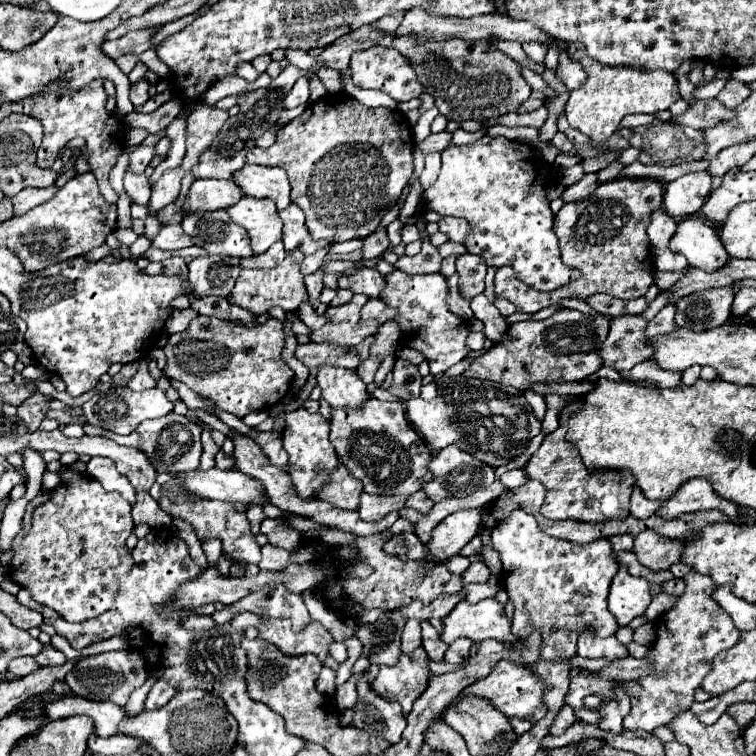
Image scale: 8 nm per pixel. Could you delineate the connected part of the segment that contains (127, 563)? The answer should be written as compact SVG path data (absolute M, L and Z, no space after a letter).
M64 466L58 474L60 484L52 490L52 496L46 502L34 508L30 528L26 530L22 524L22 530L12 540L14 556L10 562L10 574L6 576L26 588L32 600L56 610L66 622L84 622L108 610L110 598L116 594L118 578L134 566L132 552L126 548L126 538L134 530L130 516L132 506L118 492L104 490L96 478L74 474L68 466Z

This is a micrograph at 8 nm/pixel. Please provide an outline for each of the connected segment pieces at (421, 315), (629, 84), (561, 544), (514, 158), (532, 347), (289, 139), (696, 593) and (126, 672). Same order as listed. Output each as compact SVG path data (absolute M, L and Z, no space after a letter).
M392 270L386 276L386 282L388 284L380 296L384 300L388 300L390 306L398 308L396 320L402 324L402 332L410 334L410 338L404 338L404 344L426 356L426 360L430 362L432 376L446 372L450 366L454 366L466 358L466 354L470 352L470 348L466 346L470 326L460 316L450 312L448 302L446 302L448 284L440 272L436 272L436 274L406 274L402 270Z
M582 42L568 44L566 52L570 54L570 58L574 58L574 62L584 66L588 74L586 82L570 92L570 98L566 102L566 118L572 128L586 134L590 140L594 140L594 144L606 142L606 138L618 130L618 124L626 114L668 110L668 106L680 98L678 80L672 72L612 68L606 64L598 64L586 54Z
M522 508L512 510L492 530L490 538L504 566L504 590L514 600L512 630L518 638L540 630L542 658L558 662L562 656L576 656L576 638L586 626L592 626L602 638L618 630L606 604L610 582L618 572L608 538L598 538L588 544L552 538L544 534L536 518Z
M482 136L474 144L468 146L454 146L450 144L446 150L442 150L442 170L438 180L422 192L422 200L426 208L438 212L440 216L460 216L472 224L472 235L467 237L466 249L488 262L488 266L512 266L516 270L516 276L530 284L536 290L556 290L564 286L566 282L578 278L578 270L570 270L560 260L558 250L558 238L552 232L552 218L550 202L546 200L544 192L544 176L540 168L536 168L534 152L528 148L528 144L518 144L508 138L490 138Z
M562 308L556 314L552 314L546 320L540 322L516 322L508 328L506 340L502 344L494 344L486 354L480 354L472 360L470 368L464 372L468 378L482 378L482 380L494 380L498 384L514 386L514 388L528 388L531 384L542 382L580 382L586 376L598 372L602 368L602 356L600 348L608 336L608 316L604 314L582 314L578 310Z
M346 92L326 94L318 102L288 122L270 148L254 148L246 154L246 162L262 166L278 166L286 170L292 186L292 202L306 214L306 228L314 240L332 240L332 244L366 238L376 230L382 216L396 204L404 186L408 184L412 164L412 130L404 114L388 108L366 108Z
M690 570L684 576L684 582L686 592L678 598L674 608L670 608L658 618L656 642L646 654L646 658L656 666L656 670L664 672L664 678L646 676L626 684L632 700L632 710L624 718L626 730L652 732L658 726L666 726L670 718L678 714L678 710L688 710L694 704L696 688L712 670L714 656L722 650L730 650L740 638L740 630L712 600L712 592L716 588L714 580L696 570Z
M126 648L126 650L102 652L102 654L82 658L78 662L78 666L74 666L74 670L70 670L70 674L66 674L66 684L70 686L72 694L76 694L76 696L90 698L90 700L106 700L106 702L124 706L128 702L130 692L144 684L144 680L148 676L146 668L148 668L148 662L146 662L146 658L142 658L140 650Z

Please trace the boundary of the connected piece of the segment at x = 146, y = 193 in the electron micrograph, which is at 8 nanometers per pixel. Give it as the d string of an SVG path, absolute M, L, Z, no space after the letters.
M124 174L124 188L128 192L128 196L142 206L148 206L150 202L150 182L144 174Z

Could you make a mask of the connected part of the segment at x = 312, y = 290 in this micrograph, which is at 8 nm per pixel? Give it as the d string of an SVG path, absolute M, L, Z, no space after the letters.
M320 269L317 272L304 277L305 285L309 295L309 301L318 314L323 314L328 308L327 304L322 304L322 302L319 300L319 296L324 288L324 276L324 272L322 269Z

